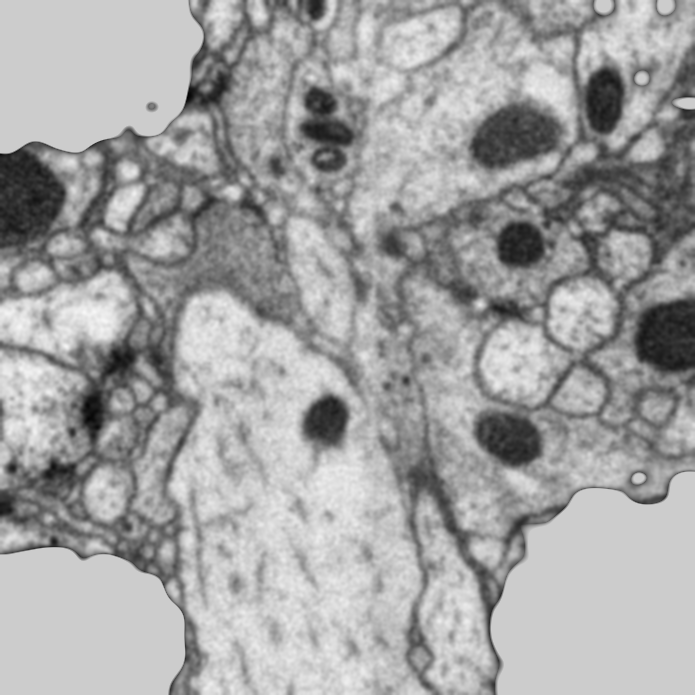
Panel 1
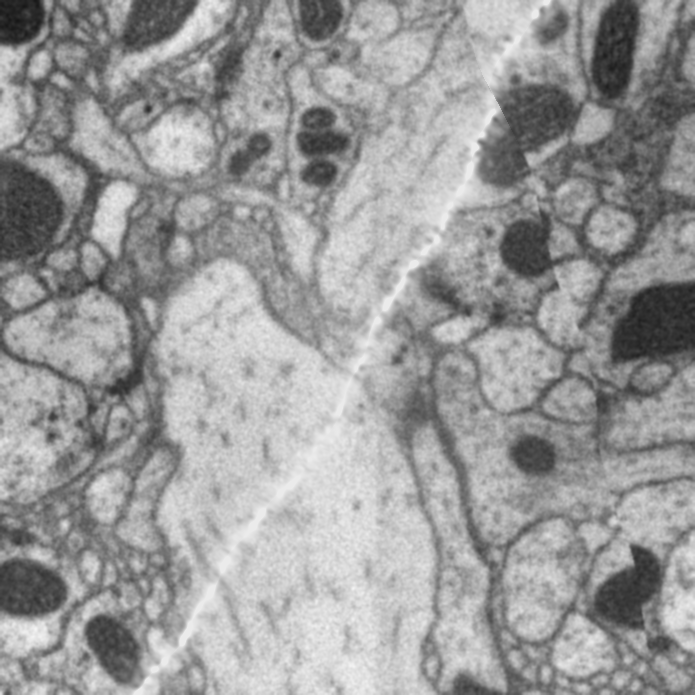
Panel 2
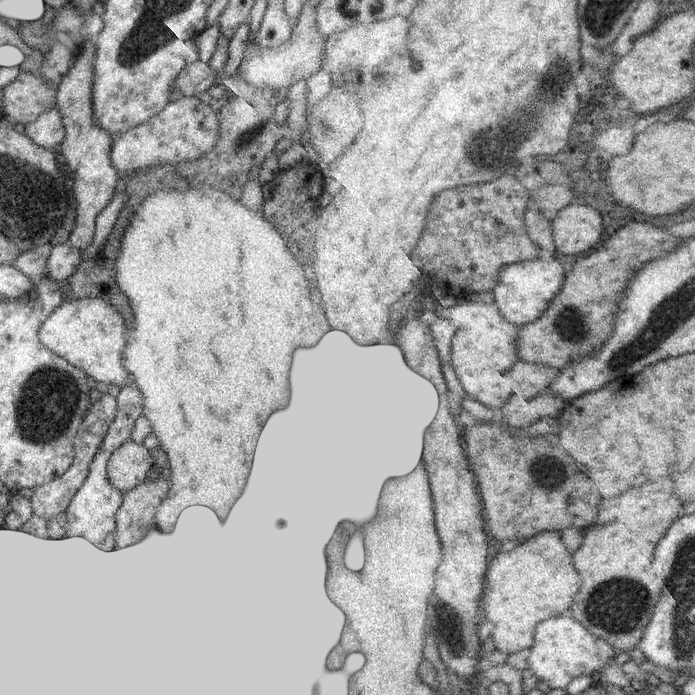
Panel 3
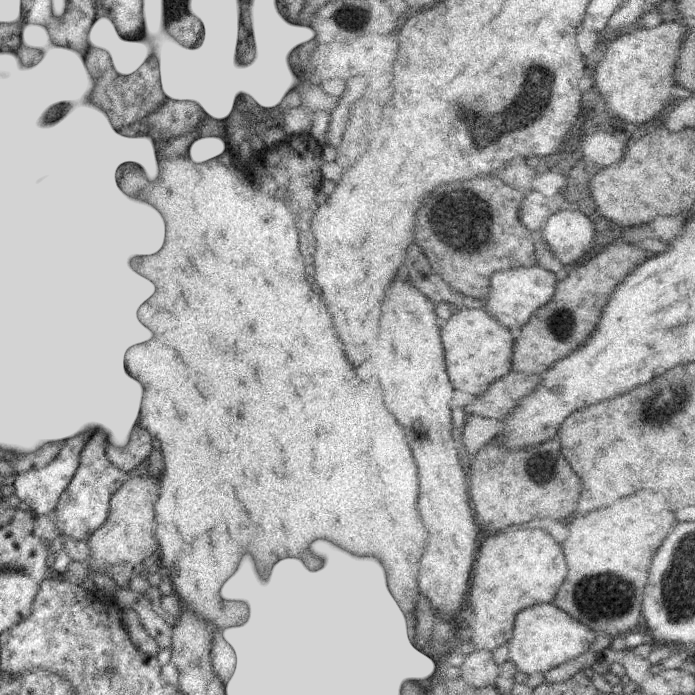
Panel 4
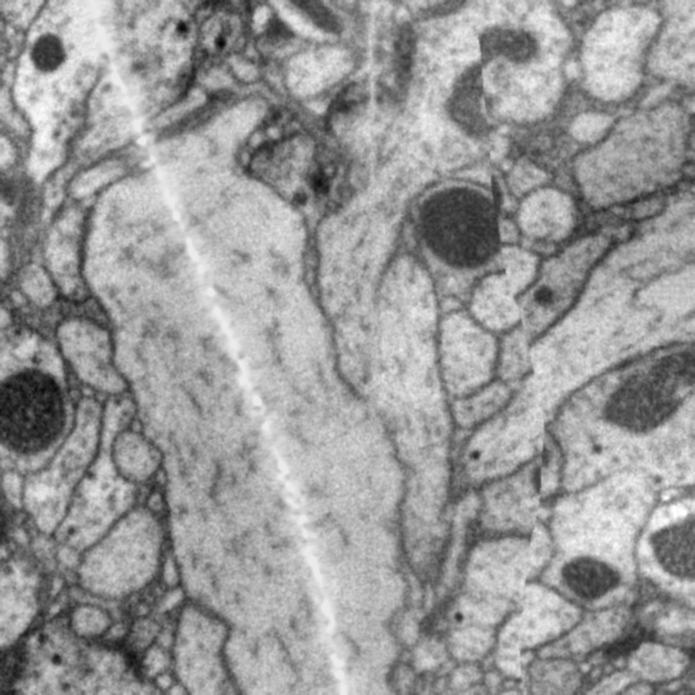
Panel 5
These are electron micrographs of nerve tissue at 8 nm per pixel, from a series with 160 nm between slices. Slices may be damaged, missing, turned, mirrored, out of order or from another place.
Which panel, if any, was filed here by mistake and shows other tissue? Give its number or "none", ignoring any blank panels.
none

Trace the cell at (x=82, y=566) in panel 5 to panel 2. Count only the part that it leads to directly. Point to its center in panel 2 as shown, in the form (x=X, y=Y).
(x=135, y=529)

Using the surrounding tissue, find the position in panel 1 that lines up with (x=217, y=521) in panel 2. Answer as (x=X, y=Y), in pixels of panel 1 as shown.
(x=216, y=505)

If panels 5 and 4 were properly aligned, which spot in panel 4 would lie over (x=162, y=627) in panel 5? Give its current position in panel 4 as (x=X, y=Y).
(x=159, y=606)

